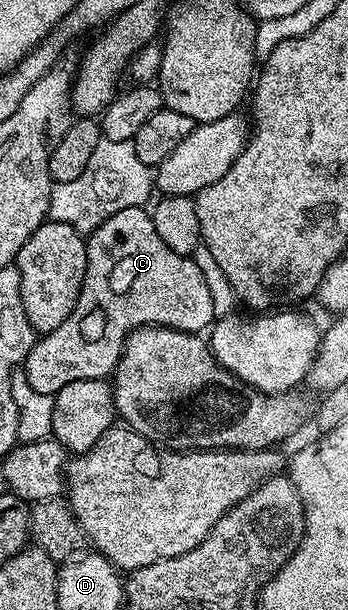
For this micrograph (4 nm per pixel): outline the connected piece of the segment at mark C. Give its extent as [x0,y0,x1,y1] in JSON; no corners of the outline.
[24,207,216,396]

